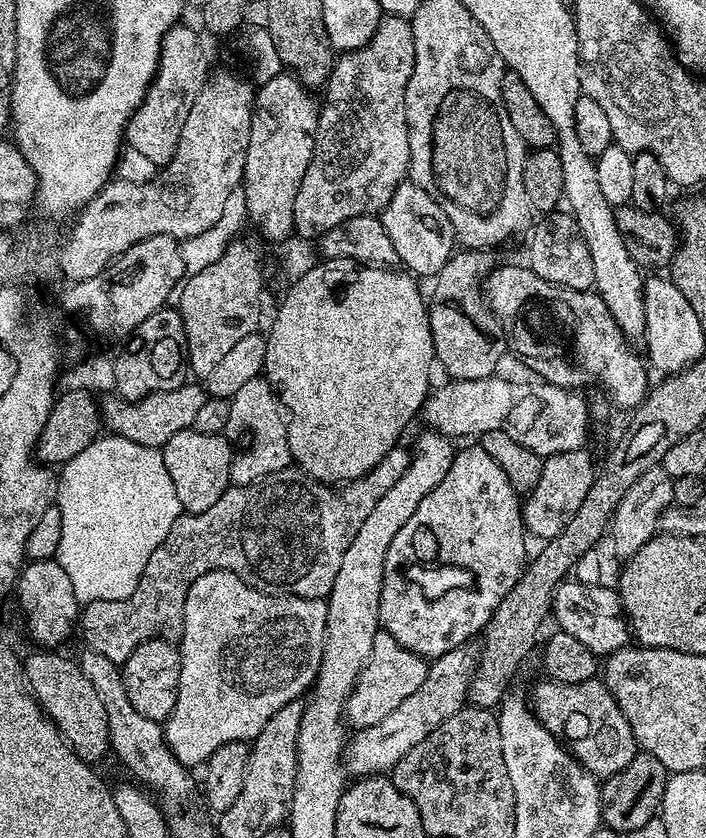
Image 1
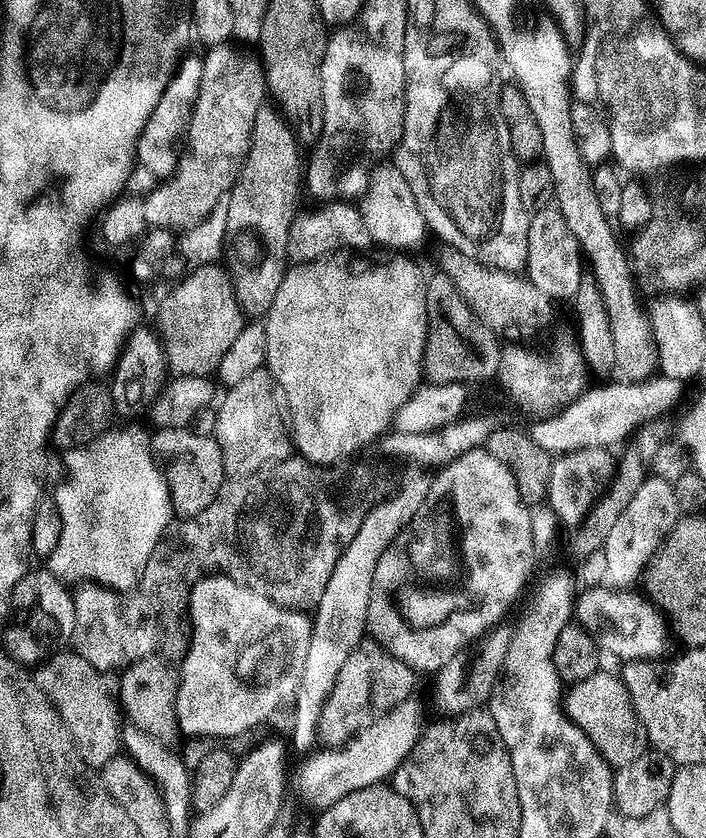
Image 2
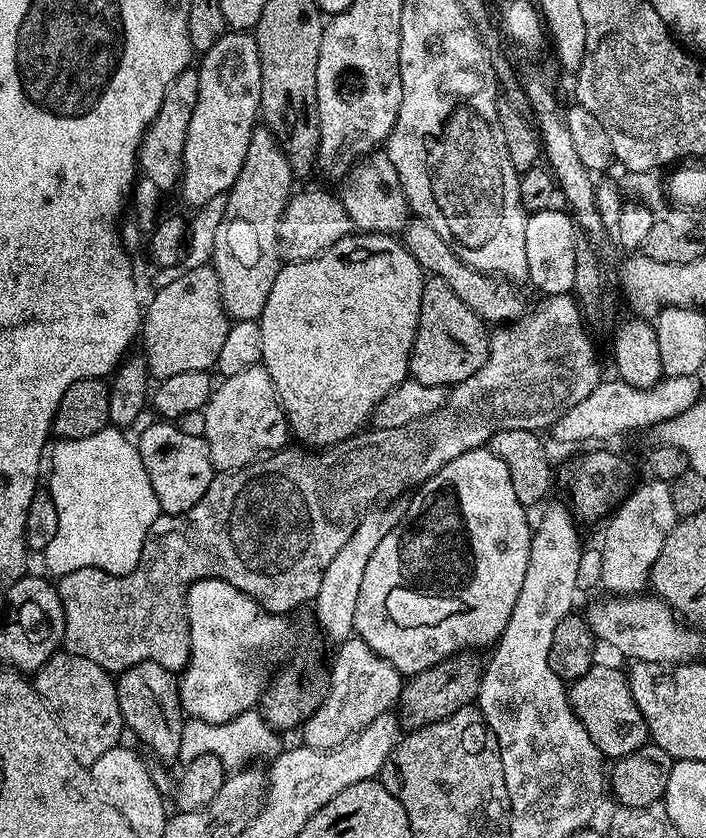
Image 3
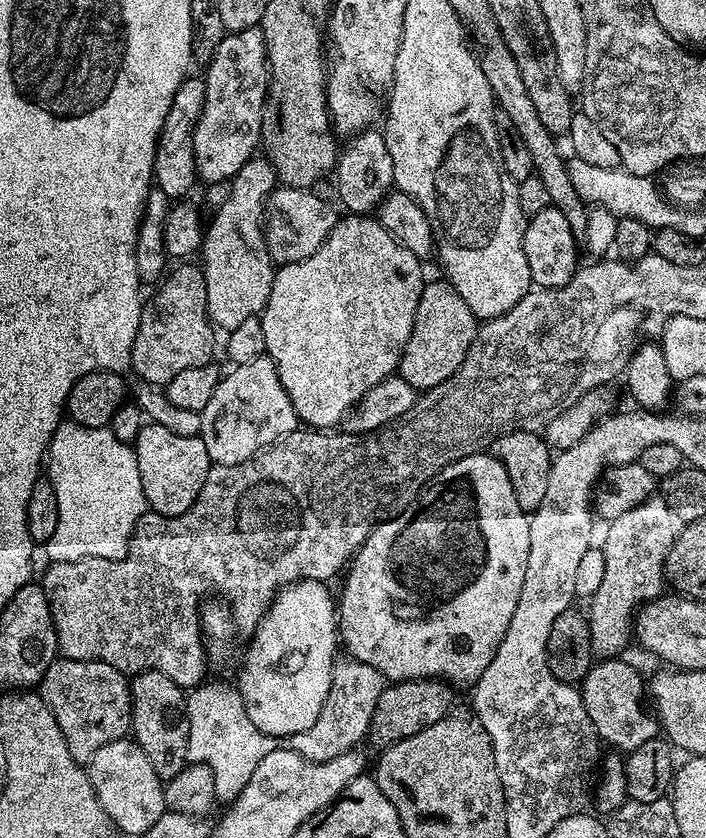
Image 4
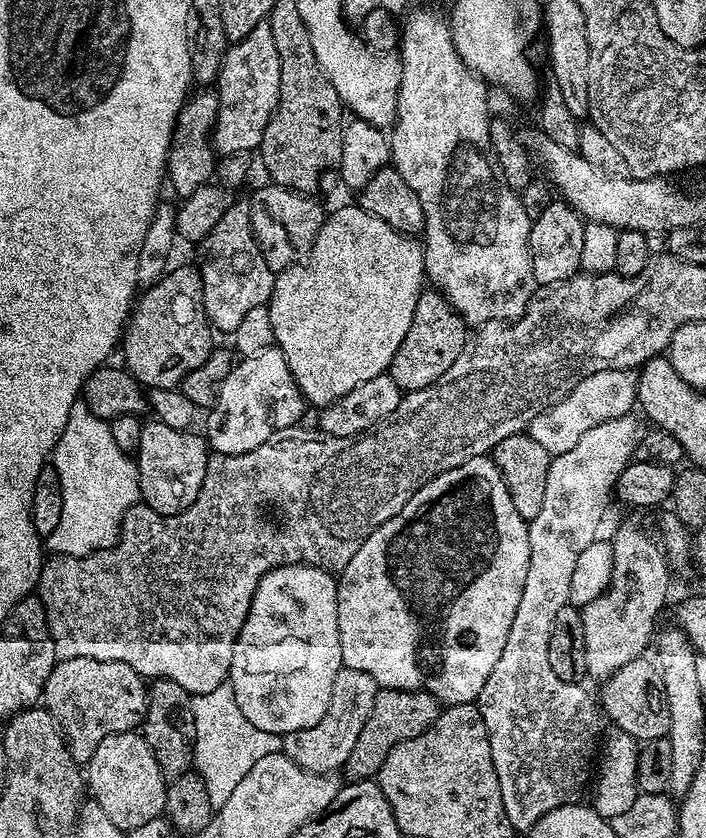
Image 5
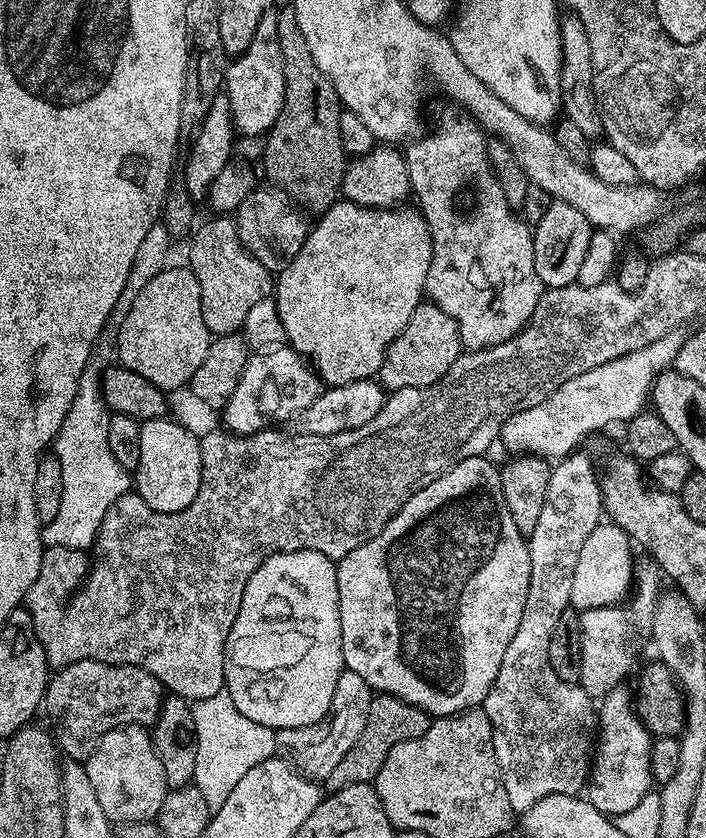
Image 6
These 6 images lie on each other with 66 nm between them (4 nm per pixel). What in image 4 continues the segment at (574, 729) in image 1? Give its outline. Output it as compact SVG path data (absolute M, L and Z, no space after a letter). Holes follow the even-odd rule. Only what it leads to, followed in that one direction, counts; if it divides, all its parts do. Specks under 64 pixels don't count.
M604 658L593 663L586 678L579 685L578 691L586 706L586 714L590 714L590 722L594 722L596 735L607 747L609 744L612 748L621 748L621 753L627 754L633 752L638 746L642 746L642 742L657 739L658 721L646 707L646 680L640 677L640 672L634 665L620 659L624 658Z

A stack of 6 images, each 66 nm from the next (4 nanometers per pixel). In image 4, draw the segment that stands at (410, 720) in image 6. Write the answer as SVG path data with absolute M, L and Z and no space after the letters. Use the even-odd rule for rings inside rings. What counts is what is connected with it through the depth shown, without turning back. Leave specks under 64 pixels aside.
M435 678L389 683L382 698L378 698L378 706L374 708L374 718L368 727L367 743L372 743L376 750L383 750L426 730L426 726L434 726L434 722L438 722L454 707L451 691L453 689L445 681Z

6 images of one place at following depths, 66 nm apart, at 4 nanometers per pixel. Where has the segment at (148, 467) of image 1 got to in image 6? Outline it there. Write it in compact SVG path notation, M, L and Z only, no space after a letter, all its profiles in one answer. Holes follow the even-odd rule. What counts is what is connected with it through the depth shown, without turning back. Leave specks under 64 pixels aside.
M109 316L96 340L95 355L83 368L79 388L67 410L62 426L53 443L54 455L59 458L62 468L62 501L58 515L53 522L43 525L41 540L45 547L66 546L70 549L89 549L100 531L110 506L131 489L132 478L120 466L110 451L109 418L111 413L104 404L100 382L106 362L99 356L115 353L120 326Z

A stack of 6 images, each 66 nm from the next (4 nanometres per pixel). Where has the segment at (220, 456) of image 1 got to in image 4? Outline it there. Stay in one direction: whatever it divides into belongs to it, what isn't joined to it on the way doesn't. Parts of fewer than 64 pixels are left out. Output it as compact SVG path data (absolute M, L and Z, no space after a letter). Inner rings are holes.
M148 422L134 441L134 451L147 507L160 516L180 516L190 510L213 465L206 454L206 442L202 442L200 435L183 436L164 424Z

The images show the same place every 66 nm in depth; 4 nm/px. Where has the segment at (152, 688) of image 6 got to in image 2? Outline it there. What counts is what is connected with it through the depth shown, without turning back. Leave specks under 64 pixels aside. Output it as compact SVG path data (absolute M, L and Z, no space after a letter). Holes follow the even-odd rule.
M56 650L47 660L35 665L34 679L38 690L42 690L60 715L81 762L89 770L103 769L121 751L119 732L122 728L113 693L111 696L104 685L105 677L74 650Z

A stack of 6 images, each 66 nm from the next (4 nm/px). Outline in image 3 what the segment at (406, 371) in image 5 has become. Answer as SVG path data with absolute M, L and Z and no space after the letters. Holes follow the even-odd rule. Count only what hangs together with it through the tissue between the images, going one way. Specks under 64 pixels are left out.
M429 275L424 282L420 303L420 330L412 354L410 376L422 386L447 389L470 378L488 357L489 329L440 276Z

